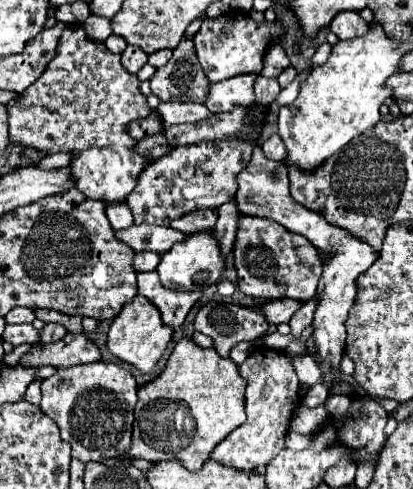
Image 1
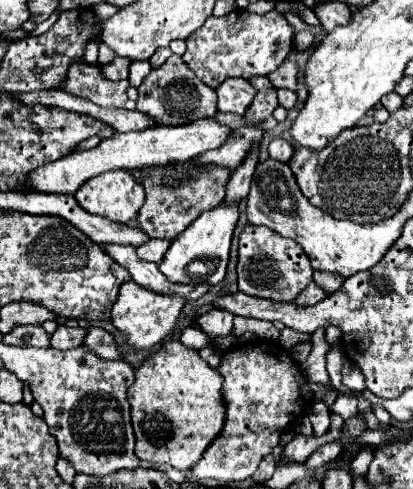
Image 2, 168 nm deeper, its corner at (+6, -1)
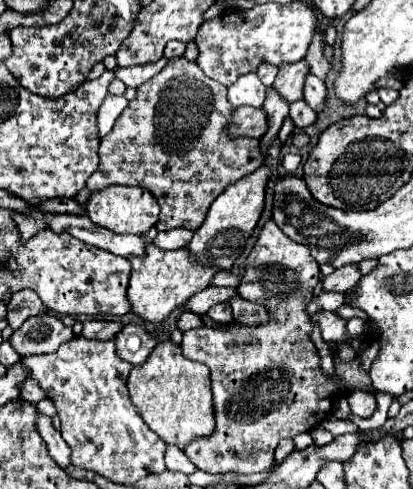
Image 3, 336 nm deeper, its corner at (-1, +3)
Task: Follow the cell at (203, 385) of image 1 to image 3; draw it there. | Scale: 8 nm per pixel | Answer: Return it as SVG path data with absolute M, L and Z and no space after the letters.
M171 339L159 343L143 365L131 369L127 387L131 403L165 445L185 449L197 437L207 437L213 433L215 413L209 369L203 363L183 357L181 347Z

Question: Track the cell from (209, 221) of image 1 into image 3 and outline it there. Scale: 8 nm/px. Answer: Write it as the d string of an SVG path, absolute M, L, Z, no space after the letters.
M175 57L171 59L155 77L151 77L147 83L143 83L139 89L137 89L137 97L135 101L129 101L129 105L123 109L123 113L119 115L115 127L111 133L107 133L103 139L101 139L101 147L99 147L99 157L101 157L101 163L97 167L97 171L87 179L87 189L91 191L99 191L99 189L105 189L109 185L139 185L139 187L145 187L147 191L151 191L161 207L161 213L159 213L159 221L157 221L157 229L159 231L169 231L169 229L175 229L175 227L183 227L183 229L191 229L195 231L205 215L207 215L207 209L211 205L211 201L223 193L231 183L239 181L241 177L253 173L255 169L259 169L265 161L265 157L259 157L259 145L255 139L229 139L227 137L227 125L231 121L231 111L233 111L233 105L227 101L227 87L223 87L221 83L209 79L195 61L189 61L185 57Z

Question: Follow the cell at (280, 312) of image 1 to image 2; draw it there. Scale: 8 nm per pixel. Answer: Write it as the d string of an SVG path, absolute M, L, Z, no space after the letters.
M312 281L312 283L298 295L298 299L296 299L294 303L300 305L300 307L306 307L306 305L316 305L316 303L320 303L320 301L326 299L326 297L328 297L328 293Z

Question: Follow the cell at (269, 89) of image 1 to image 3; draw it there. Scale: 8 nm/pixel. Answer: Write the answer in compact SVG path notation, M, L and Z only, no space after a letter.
M259 65L259 69L257 69L257 77L259 77L259 79L263 81L263 85L267 85L267 87L273 85L275 75L277 75L277 67L273 67L273 65Z

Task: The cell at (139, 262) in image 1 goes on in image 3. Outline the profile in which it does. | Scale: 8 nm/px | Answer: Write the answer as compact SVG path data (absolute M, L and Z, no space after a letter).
M171 229L171 231L159 231L157 237L151 241L151 245L159 249L181 249L191 241L193 231L189 229Z

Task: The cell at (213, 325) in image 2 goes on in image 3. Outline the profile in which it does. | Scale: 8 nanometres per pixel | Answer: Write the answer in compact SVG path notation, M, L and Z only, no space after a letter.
M215 305L207 311L207 315L217 323L231 323L233 321L233 313L231 313L229 305Z

